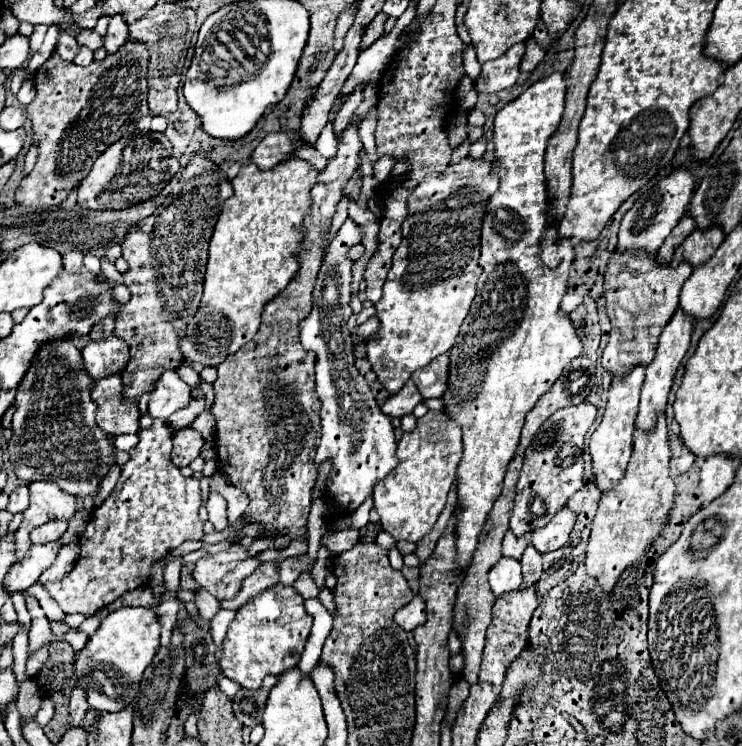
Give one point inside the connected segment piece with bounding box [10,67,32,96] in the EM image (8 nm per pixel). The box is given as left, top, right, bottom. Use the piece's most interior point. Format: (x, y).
(20, 76)

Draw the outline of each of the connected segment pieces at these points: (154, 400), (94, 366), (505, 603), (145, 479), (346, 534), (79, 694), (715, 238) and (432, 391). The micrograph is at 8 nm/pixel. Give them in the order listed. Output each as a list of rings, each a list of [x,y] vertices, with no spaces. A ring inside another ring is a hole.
[[[167,370],[149,396],[149,416],[157,420],[167,420],[173,412],[187,406],[189,400],[191,388],[179,378],[177,372]]]
[[[105,338],[101,342],[89,342],[83,350],[83,364],[91,378],[107,378],[121,374],[129,362],[129,348],[121,338]]]
[[[527,588],[525,592],[515,592],[515,594],[503,594],[497,598],[493,606],[493,622],[487,628],[487,638],[485,638],[485,650],[479,670],[481,682],[487,682],[497,688],[503,684],[503,672],[507,672],[507,664],[511,664],[511,660],[515,660],[527,646],[527,628],[535,608],[537,608],[535,588]]]
[[[153,422],[149,430],[139,432],[139,444],[129,452],[131,458],[121,468],[121,476],[117,480],[113,494],[99,508],[95,508],[95,514],[89,520],[87,530],[79,538],[81,556],[75,568],[65,578],[45,586],[51,598],[61,606],[65,614],[95,614],[99,608],[115,602],[125,592],[147,586],[155,562],[163,560],[167,552],[175,550],[187,540],[201,540],[203,522],[199,518],[199,480],[185,478],[181,474],[181,470],[171,462],[171,448],[171,432],[165,422]]]
[[[349,528],[349,530],[343,530],[343,532],[329,532],[323,538],[323,542],[325,542],[325,546],[327,546],[327,550],[331,554],[347,552],[347,550],[351,550],[359,542],[359,530]]]
[[[75,688],[75,692],[71,694],[69,708],[71,708],[71,724],[73,724],[73,728],[75,728],[75,726],[81,724],[85,712],[89,710],[87,696],[85,696],[85,690],[83,690],[83,688]]]
[[[709,228],[705,232],[695,230],[691,236],[687,236],[687,240],[677,248],[673,264],[677,266],[681,260],[689,262],[693,268],[697,268],[699,264],[705,264],[707,260],[711,260],[711,256],[717,252],[719,244],[725,240],[721,228]]]
[[[443,354],[437,356],[427,368],[421,368],[419,372],[413,374],[413,380],[423,398],[443,396],[443,392],[447,390],[447,364],[449,354]]]

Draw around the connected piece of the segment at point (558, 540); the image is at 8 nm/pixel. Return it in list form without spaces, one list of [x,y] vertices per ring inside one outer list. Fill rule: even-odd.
[[[565,506],[559,514],[555,514],[555,518],[545,528],[539,528],[539,530],[533,532],[531,544],[541,554],[559,550],[569,540],[573,526],[575,526],[575,514]]]

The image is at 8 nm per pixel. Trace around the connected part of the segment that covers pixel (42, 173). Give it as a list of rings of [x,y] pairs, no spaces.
[[[131,42],[117,52],[109,54],[103,62],[93,62],[87,68],[81,68],[73,62],[51,56],[35,74],[37,98],[27,106],[27,118],[33,122],[33,144],[37,146],[37,162],[33,172],[21,180],[21,186],[15,192],[15,202],[29,206],[33,210],[49,210],[67,200],[69,192],[79,188],[81,180],[91,172],[93,162],[117,140],[129,136],[137,130],[137,122],[149,114],[147,108],[147,64],[149,52],[141,42]]]

